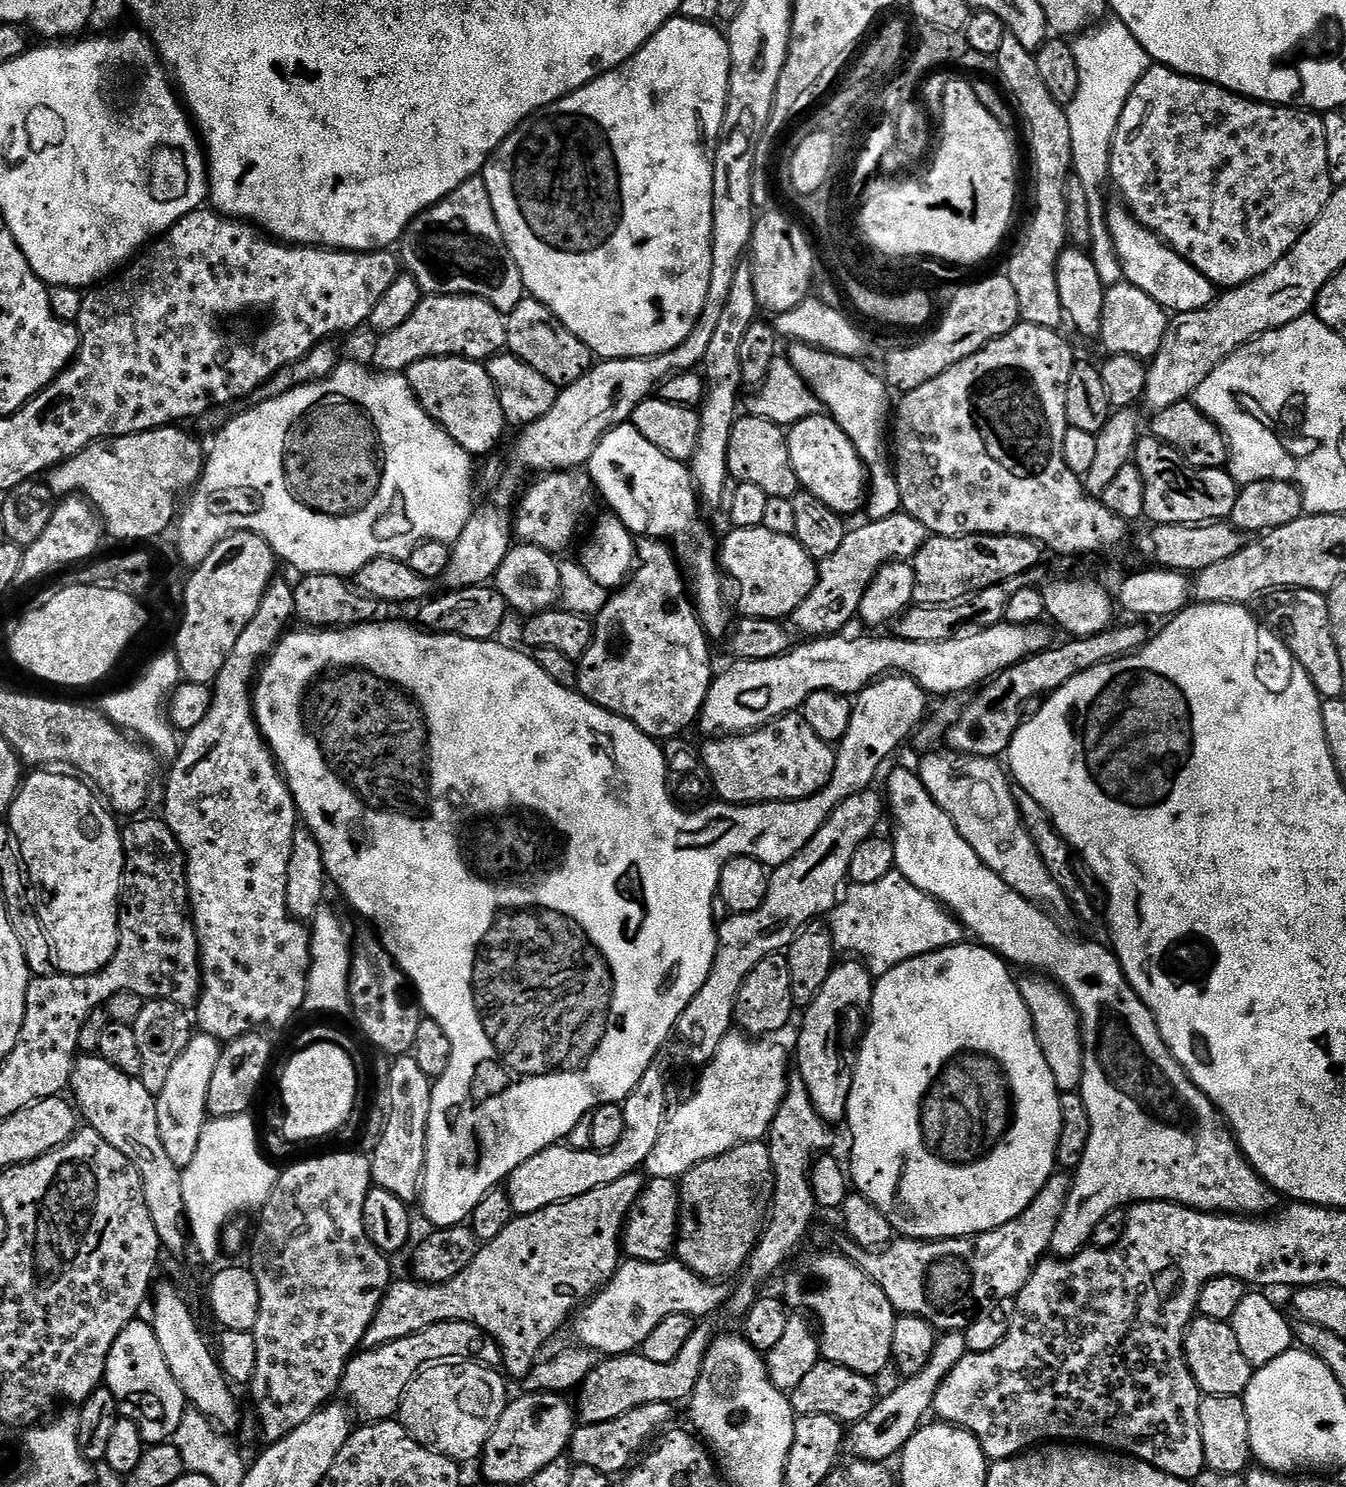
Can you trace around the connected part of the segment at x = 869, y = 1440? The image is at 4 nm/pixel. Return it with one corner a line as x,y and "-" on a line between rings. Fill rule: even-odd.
953,1330
937,1335
934,1354
930,1354
930,1362
926,1362
926,1370
918,1374
901,1379
898,1390
889,1396
881,1396
876,1401
874,1410
866,1418
851,1425
846,1432
846,1448
858,1460
874,1460
877,1462
888,1462
899,1457
903,1453
906,1442
910,1442
913,1434
922,1427
926,1417
932,1412
934,1394
938,1394
938,1386
962,1362
962,1358
968,1355
969,1350
964,1341
963,1331

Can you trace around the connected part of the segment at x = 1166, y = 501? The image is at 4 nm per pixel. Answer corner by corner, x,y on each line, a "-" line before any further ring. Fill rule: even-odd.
1151,434
1141,435
1136,444
1134,463
1146,486
1144,516
1152,524
1207,524
1224,522
1231,517
1238,485
1224,468
1195,468
1171,448

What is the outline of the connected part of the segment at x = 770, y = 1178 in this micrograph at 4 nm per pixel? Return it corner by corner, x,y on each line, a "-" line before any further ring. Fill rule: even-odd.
755,1140
734,1146
718,1158
698,1162
694,1170
681,1176
680,1190
680,1231
676,1237
675,1259
687,1266
694,1275
713,1282
731,1281
731,1276
747,1265
750,1254
756,1248
764,1226
768,1223
768,1213
772,1210
774,1194
774,1166
770,1162
770,1150
764,1140

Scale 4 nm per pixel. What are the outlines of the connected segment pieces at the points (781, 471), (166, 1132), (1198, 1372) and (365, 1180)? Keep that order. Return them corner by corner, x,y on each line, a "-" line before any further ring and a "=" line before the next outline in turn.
741,415
737,419
734,430
730,434
730,450
728,451
728,475
738,484
750,482
766,490
768,496
791,500
801,491
798,478
794,474
794,466
790,462
788,437
785,429
779,424
770,422
761,416
=
193,1035
166,1077
166,1086
162,1086
156,1096
158,1134
162,1138
162,1146
166,1146
166,1154
170,1154
170,1162
174,1162
178,1169
190,1166
198,1151
198,1138
202,1138
202,1130
209,1119
206,1094
210,1094
210,1078
214,1078
214,1066
218,1066
221,1047
221,1041
212,1036
=
1197,1315
1184,1333
1184,1361
1188,1363
1190,1374
1204,1396
1243,1396
1252,1381
1253,1366
1246,1362
1242,1349
1238,1346
1238,1337
1234,1334
1231,1323
1226,1320
1215,1320
=
332,1152
329,1156
316,1156
313,1160
300,1160
292,1164
288,1169
281,1171
276,1178
276,1185
270,1194
270,1198
259,1209
260,1225
256,1228
256,1237
251,1237
250,1252
252,1248
252,1264
250,1270
258,1282
258,1294
260,1295
260,1309
258,1310
258,1322
252,1327
252,1337
258,1346
258,1363
254,1365
254,1378
250,1385
252,1391
252,1404
256,1407
254,1413
258,1421
258,1436
265,1445
278,1442
286,1438
302,1422
306,1422
315,1412
319,1412
333,1399
332,1395
340,1392
340,1379
348,1361
356,1355
358,1349
364,1343
366,1330
370,1328
370,1322
374,1314
378,1314
378,1306
382,1306
382,1298
388,1293
389,1284
393,1283
392,1268
388,1265
389,1257
370,1242
364,1225
364,1207
368,1192
374,1187
372,1182
372,1162
367,1155
359,1156
356,1152

